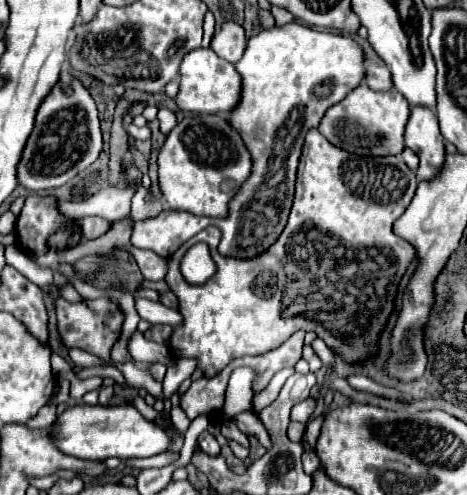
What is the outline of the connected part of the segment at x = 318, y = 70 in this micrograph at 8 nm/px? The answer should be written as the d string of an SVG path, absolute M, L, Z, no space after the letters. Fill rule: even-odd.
M300 22L274 26L252 36L242 60L236 64L242 76L242 100L228 114L228 120L244 136L254 164L250 180L244 182L244 188L230 204L228 220L198 218L174 210L162 212L158 218L134 224L132 244L168 258L206 226L218 226L222 230L220 254L252 258L264 252L286 226L306 132L318 128L324 112L360 86L366 78L364 62L364 48L350 36L318 32Z

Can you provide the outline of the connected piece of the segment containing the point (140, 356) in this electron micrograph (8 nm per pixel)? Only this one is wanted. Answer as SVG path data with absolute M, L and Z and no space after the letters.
M134 332L128 344L128 350L134 360L156 360L160 364L168 364L172 360L172 354L168 352L166 344L150 342L140 332Z

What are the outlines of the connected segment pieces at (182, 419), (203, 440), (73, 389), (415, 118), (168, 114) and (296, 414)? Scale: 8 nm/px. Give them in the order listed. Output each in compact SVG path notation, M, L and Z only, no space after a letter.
M172 406L170 416L172 416L172 424L174 424L180 432L186 432L186 430L188 430L190 420L188 420L188 416L182 412L182 408L180 408L180 406Z
M205 430L198 437L198 444L200 448L208 455L215 456L221 451L221 447L215 437Z
M74 378L72 384L70 384L70 398L72 400L80 400L86 392L100 388L100 384L102 384L102 378L88 378L88 380Z
M412 108L406 128L406 146L420 158L418 180L434 180L446 162L446 152L436 114L430 108Z
M160 108L157 119L160 120L160 132L162 132L164 136L168 136L168 132L176 126L176 116L174 116L174 112L168 110L168 108Z
M306 398L304 402L296 404L296 408L292 408L292 420L298 420L298 422L308 422L312 412L316 408L316 400L314 398Z

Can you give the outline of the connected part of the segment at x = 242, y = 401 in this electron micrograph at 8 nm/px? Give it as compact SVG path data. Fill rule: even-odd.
M238 368L232 372L226 388L226 400L222 406L222 416L226 416L226 420L232 420L236 414L252 408L252 380L254 372L250 368Z

